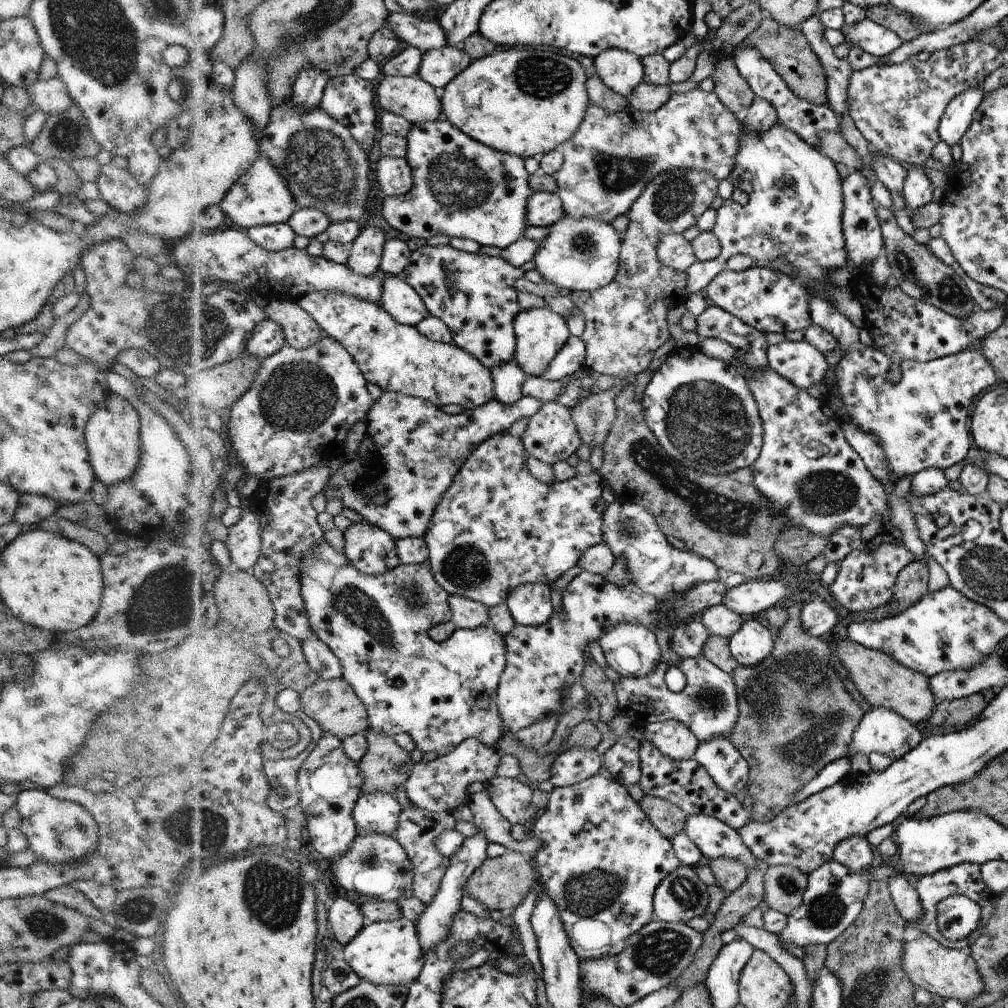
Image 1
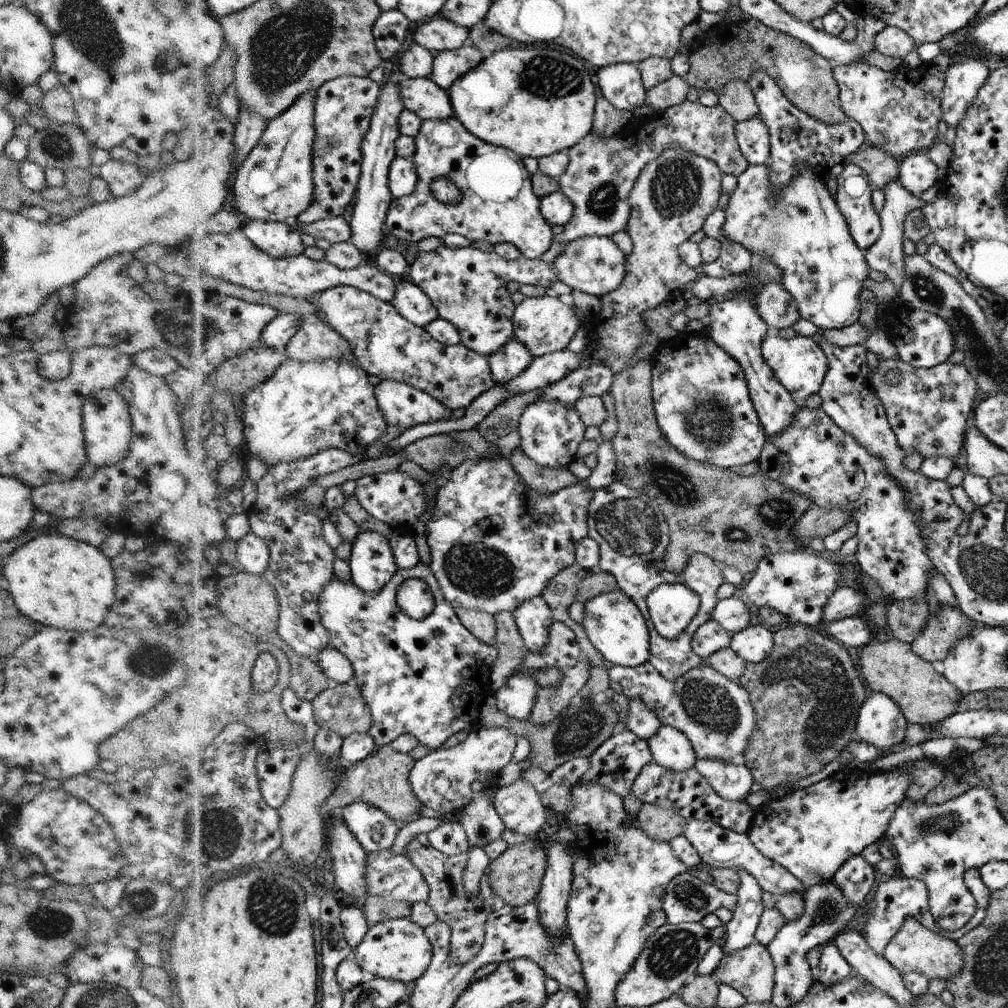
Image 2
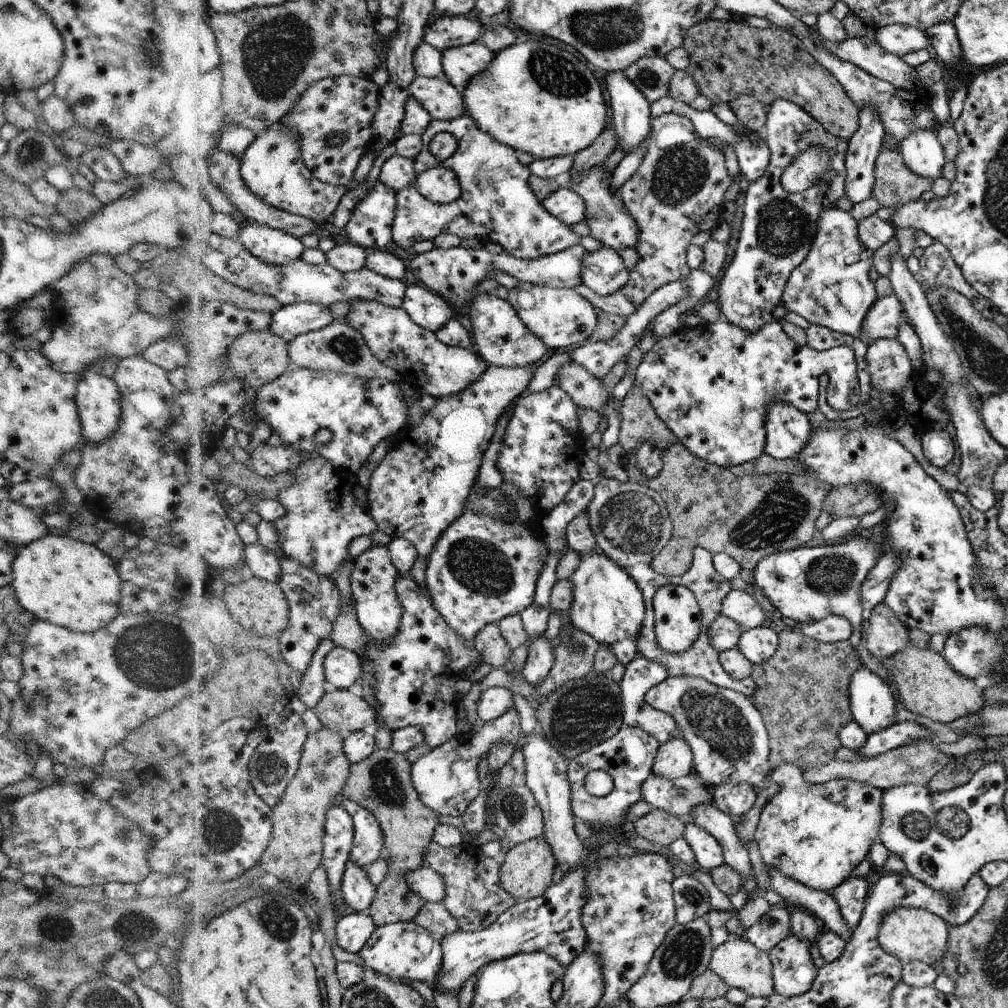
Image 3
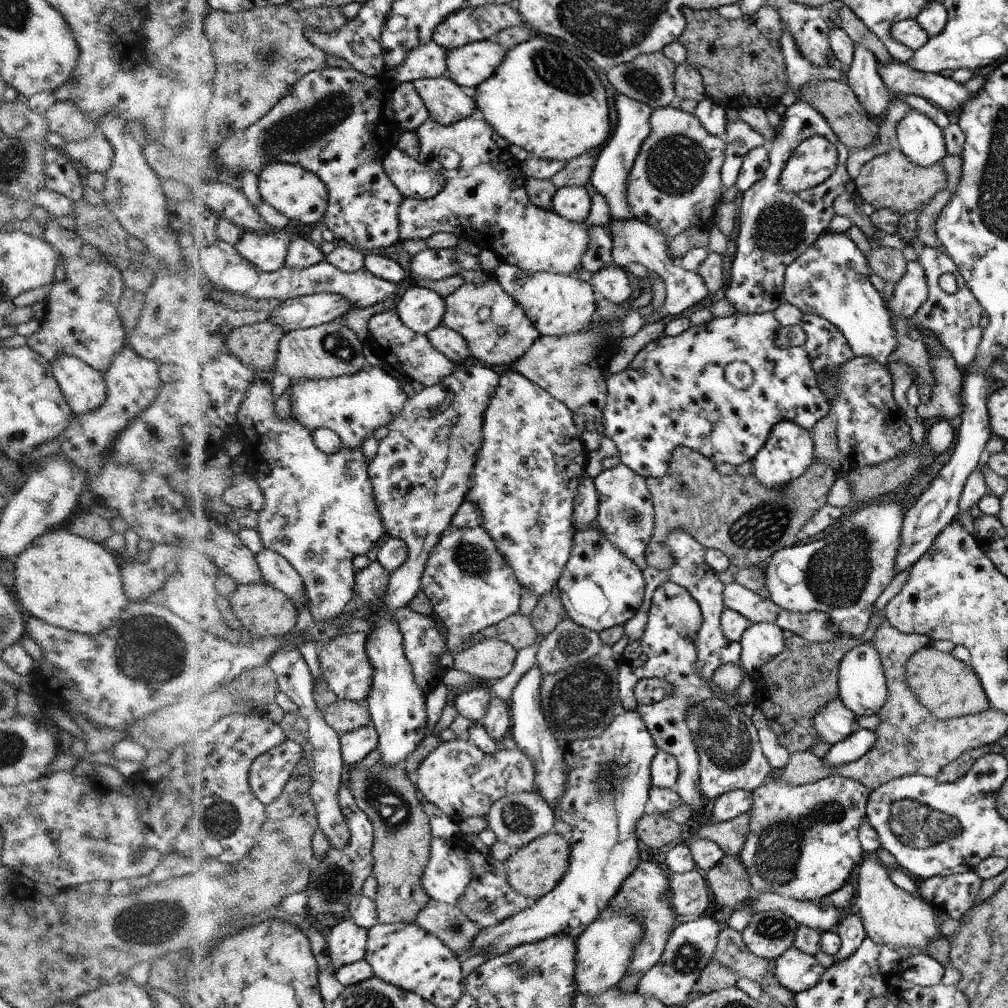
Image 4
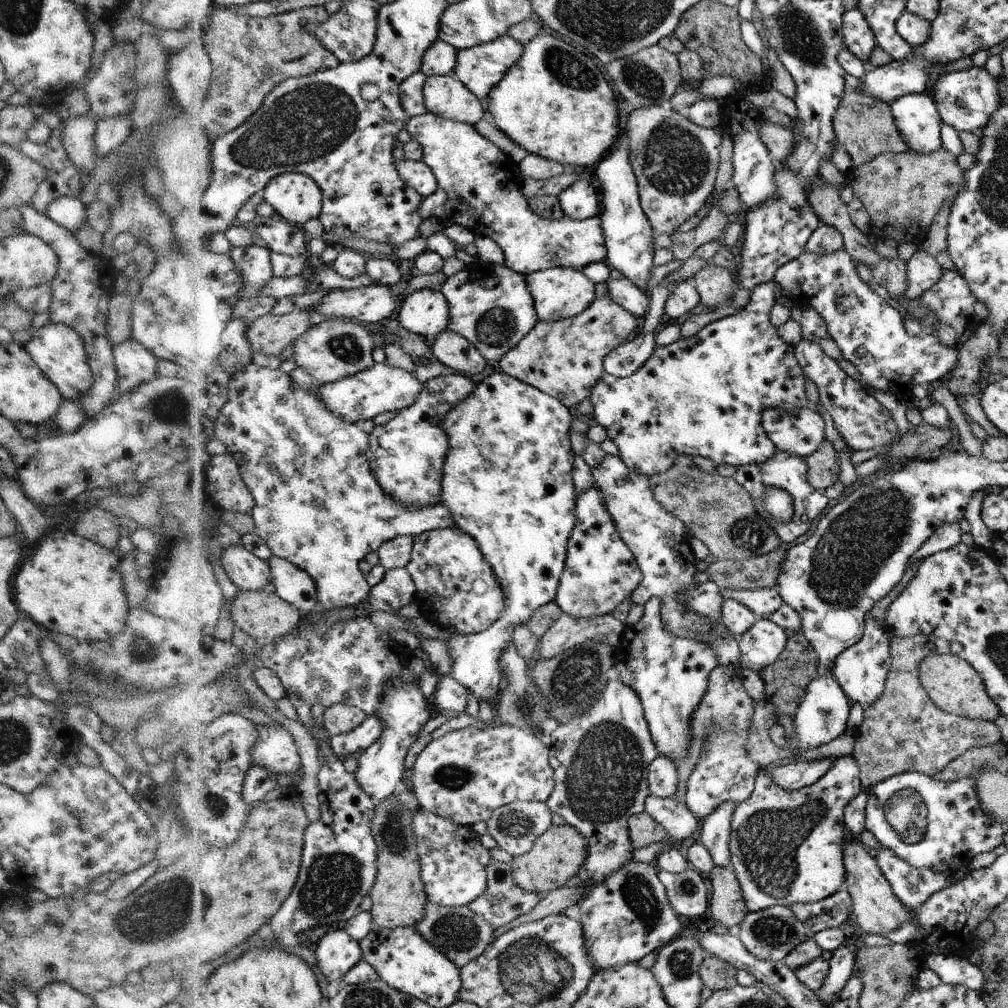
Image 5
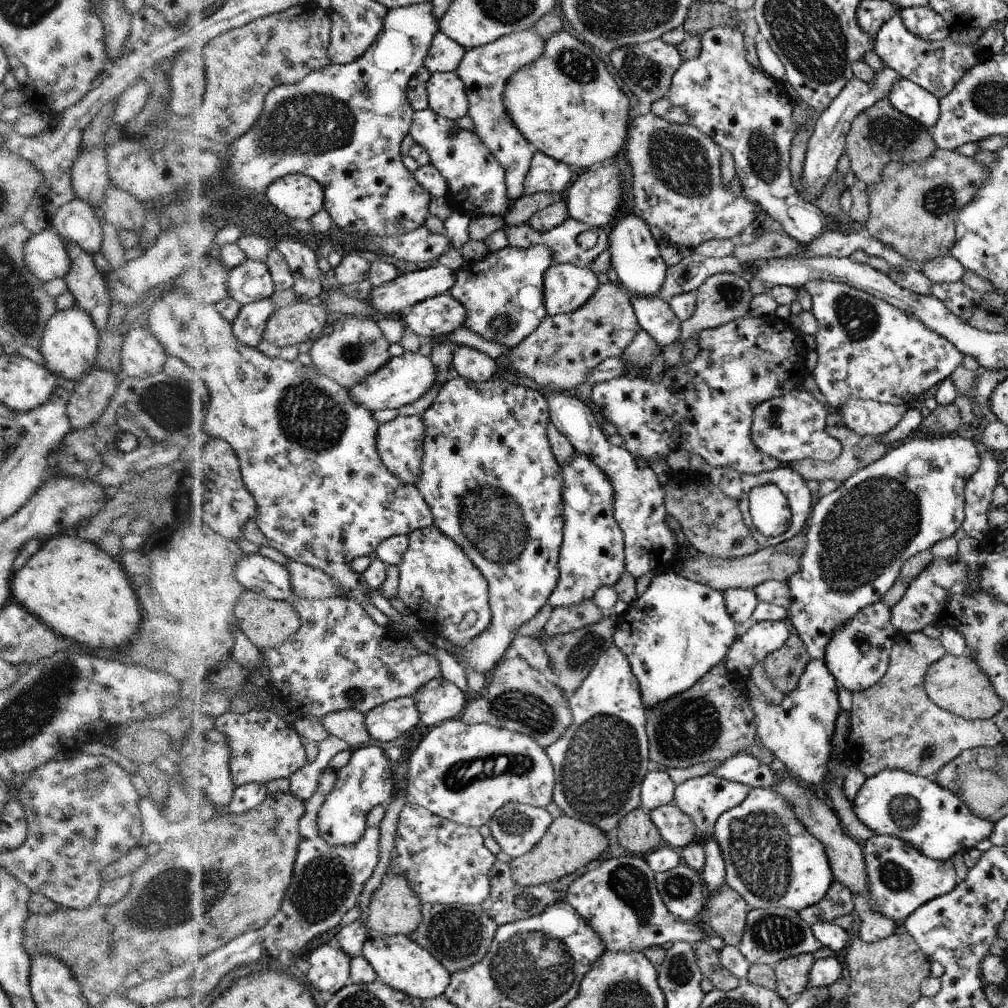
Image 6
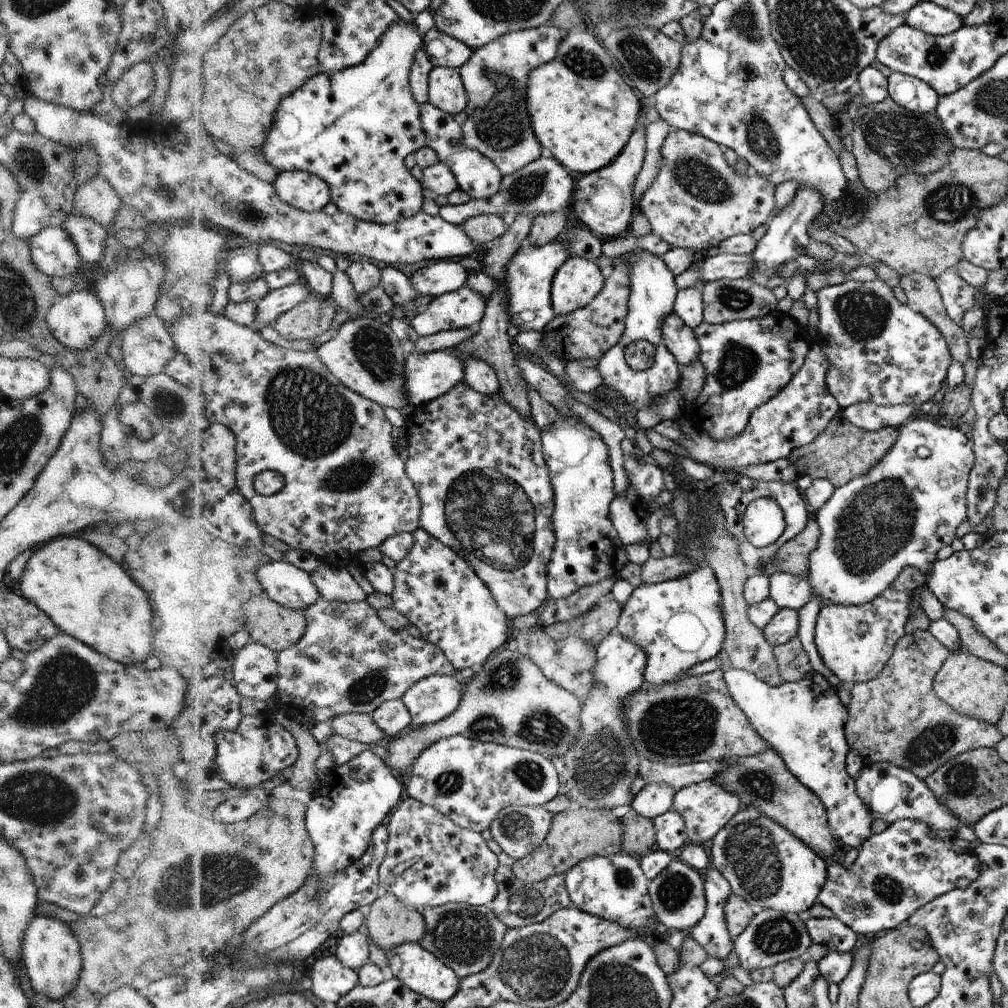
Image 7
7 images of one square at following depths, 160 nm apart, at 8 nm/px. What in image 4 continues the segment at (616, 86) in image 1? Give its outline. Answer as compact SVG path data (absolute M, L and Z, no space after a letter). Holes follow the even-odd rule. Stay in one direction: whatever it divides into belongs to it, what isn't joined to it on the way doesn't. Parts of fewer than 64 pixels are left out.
M622 93L615 95L614 106L616 107L616 120L614 121L616 128L612 130L611 136L600 148L589 182L598 193L601 192L608 200L610 221L627 221L630 217L633 217L627 198L628 182L630 182L629 174L634 168L636 157L639 156L643 142L651 134L651 116L654 113L654 108Z

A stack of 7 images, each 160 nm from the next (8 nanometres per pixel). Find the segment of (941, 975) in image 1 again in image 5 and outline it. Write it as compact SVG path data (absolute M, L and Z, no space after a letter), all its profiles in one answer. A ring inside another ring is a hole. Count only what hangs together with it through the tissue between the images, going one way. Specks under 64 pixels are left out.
M846 840L844 842L843 863L846 864L846 885L853 903L853 913L858 926L867 934L882 935L899 930L904 922L914 922L914 914L895 896L891 884L879 868L878 860L874 860L862 844Z

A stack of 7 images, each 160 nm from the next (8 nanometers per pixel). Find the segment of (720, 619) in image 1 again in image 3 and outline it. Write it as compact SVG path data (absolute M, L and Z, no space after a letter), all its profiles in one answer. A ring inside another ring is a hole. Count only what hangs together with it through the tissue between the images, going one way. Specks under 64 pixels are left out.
M731 589L723 600L722 614L734 620L742 632L759 627L765 619L752 591Z

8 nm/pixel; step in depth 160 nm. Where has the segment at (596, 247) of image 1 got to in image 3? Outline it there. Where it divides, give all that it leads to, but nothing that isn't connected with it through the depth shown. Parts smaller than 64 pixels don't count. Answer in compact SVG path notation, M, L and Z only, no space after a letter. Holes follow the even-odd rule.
M603 246L583 258L582 284L599 295L619 292L628 282L628 270L612 247Z

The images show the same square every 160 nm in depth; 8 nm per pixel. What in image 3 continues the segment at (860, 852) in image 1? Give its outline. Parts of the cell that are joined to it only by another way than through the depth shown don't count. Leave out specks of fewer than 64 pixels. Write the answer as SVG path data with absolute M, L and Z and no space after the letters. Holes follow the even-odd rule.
M850 876L836 889L832 890L832 896L839 903L844 920L854 930L861 921L868 894L868 881L864 877Z

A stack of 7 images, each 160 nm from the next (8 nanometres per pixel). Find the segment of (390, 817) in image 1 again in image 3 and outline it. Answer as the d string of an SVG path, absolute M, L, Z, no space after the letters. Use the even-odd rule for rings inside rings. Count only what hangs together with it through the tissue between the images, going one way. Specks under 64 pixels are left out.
M345 799L342 805L355 818L356 844L352 853L352 861L368 868L380 857L384 857L387 838L379 818L365 806L352 799Z

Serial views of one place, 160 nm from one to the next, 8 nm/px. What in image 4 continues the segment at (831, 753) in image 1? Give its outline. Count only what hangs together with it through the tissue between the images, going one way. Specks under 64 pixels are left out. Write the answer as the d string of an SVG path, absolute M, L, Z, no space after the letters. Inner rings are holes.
M880 613L872 618L872 626L868 626L868 634L864 634L864 638L842 637L828 641L828 644L814 644L814 641L810 642L800 635L788 635L783 652L752 675L755 682L755 703L777 735L779 744L790 754L810 751L814 744L822 741L815 727L815 718L831 700L839 698L839 666L848 651L873 639L884 616Z

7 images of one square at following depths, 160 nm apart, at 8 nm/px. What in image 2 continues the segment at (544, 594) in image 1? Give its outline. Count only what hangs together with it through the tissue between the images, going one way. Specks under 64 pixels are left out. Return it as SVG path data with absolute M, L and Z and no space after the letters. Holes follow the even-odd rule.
M542 596L524 601L513 611L515 624L528 651L543 653L550 641L550 627L554 624L551 607Z

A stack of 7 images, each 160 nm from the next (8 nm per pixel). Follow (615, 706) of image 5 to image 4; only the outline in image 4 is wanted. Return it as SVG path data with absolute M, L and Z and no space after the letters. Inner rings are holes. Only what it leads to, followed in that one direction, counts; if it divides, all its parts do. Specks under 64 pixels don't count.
M630 710L615 716L602 736L578 739L568 746L563 753L567 766L567 788L552 810L555 811L556 820L572 826L568 837L572 846L569 868L559 884L550 893L536 899L534 904L498 925L480 929L465 957L475 954L498 956L519 946L543 941L552 935L568 935L577 940L588 925L607 912L611 898L619 892L624 880L635 872L646 855L637 839L637 827L640 818L645 815L644 806L652 786L651 765L658 752L658 744L640 714Z

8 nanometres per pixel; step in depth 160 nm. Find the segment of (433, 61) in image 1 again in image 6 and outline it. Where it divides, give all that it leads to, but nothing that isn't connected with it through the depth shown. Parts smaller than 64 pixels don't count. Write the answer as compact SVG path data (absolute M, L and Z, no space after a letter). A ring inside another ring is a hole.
M528 29L519 33L510 33L487 45L467 49L459 68L455 70L466 84L467 97L470 99L470 112L467 115L474 121L475 133L502 163L506 171L507 194L511 195L512 201L517 201L523 195L524 182L531 168L531 158L535 149L530 146L506 112L502 95L508 78L523 66L539 59L544 48L546 48L546 40L538 32Z

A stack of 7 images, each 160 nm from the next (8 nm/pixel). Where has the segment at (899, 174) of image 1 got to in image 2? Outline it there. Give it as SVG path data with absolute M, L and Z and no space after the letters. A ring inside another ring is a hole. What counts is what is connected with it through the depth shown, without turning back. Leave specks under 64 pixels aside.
M899 181L890 182L890 184L883 189L883 192L885 195L885 204L882 211L878 212L878 214L882 216L882 236L879 238L879 241L877 241L875 245L866 252L866 260L872 271L874 270L884 273L887 279L890 279L896 286L898 296L893 301L894 304L900 305L905 303L905 305L909 307L904 298L901 296L901 285L903 284L903 275L905 270L903 260L903 257L905 256L903 250L903 243L905 240L905 219L912 210L918 208L922 209L926 203L919 197L908 192L904 186L901 186Z

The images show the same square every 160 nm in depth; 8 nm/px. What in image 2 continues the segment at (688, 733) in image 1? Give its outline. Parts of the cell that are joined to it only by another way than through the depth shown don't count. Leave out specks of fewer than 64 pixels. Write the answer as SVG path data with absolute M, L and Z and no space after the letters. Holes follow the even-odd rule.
M662 725L660 732L647 742L651 744L651 752L656 764L666 770L684 772L695 767L698 760L695 748L683 731Z

